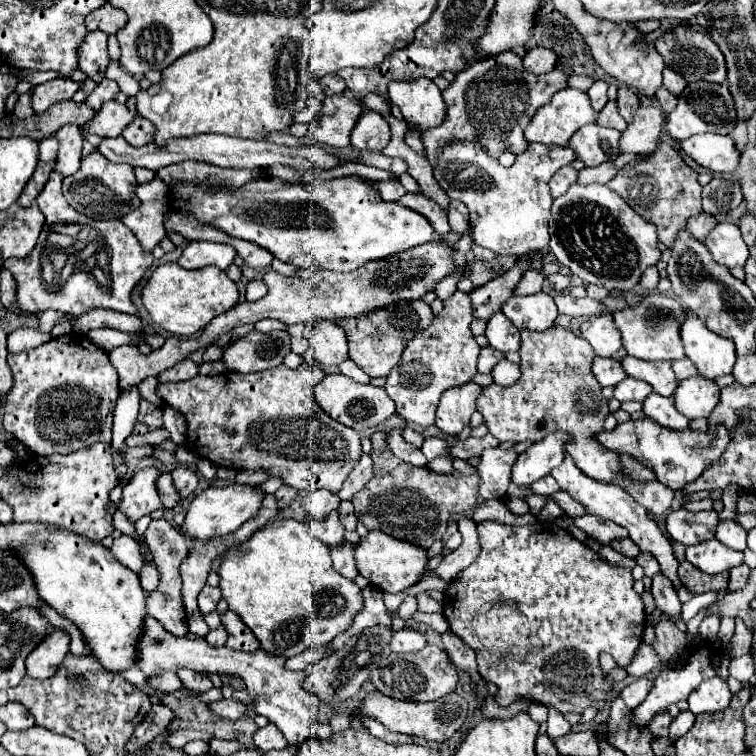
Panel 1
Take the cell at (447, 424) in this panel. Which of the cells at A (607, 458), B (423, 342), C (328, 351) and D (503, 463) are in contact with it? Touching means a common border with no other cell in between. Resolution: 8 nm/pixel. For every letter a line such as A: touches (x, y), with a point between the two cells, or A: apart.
A: touches (476, 398)
B: touches (442, 393)
C: apart
D: apart

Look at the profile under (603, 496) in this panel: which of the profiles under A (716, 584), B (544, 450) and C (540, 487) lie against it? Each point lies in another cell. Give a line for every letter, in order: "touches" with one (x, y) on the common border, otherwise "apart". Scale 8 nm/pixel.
A: touches (681, 580)
B: touches (558, 465)
C: touches (555, 481)

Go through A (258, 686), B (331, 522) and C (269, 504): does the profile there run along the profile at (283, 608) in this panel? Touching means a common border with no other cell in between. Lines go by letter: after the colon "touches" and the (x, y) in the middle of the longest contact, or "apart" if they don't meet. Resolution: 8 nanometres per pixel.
A: touches (273, 653)
B: touches (317, 538)
C: touches (243, 541)

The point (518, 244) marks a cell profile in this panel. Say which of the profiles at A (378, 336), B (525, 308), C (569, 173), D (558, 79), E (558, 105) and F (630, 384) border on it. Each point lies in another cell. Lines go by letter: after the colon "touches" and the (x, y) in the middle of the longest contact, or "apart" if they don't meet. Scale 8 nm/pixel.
A: apart
B: apart
C: touches (551, 177)
D: touches (465, 142)
E: touches (548, 143)
F: apart

